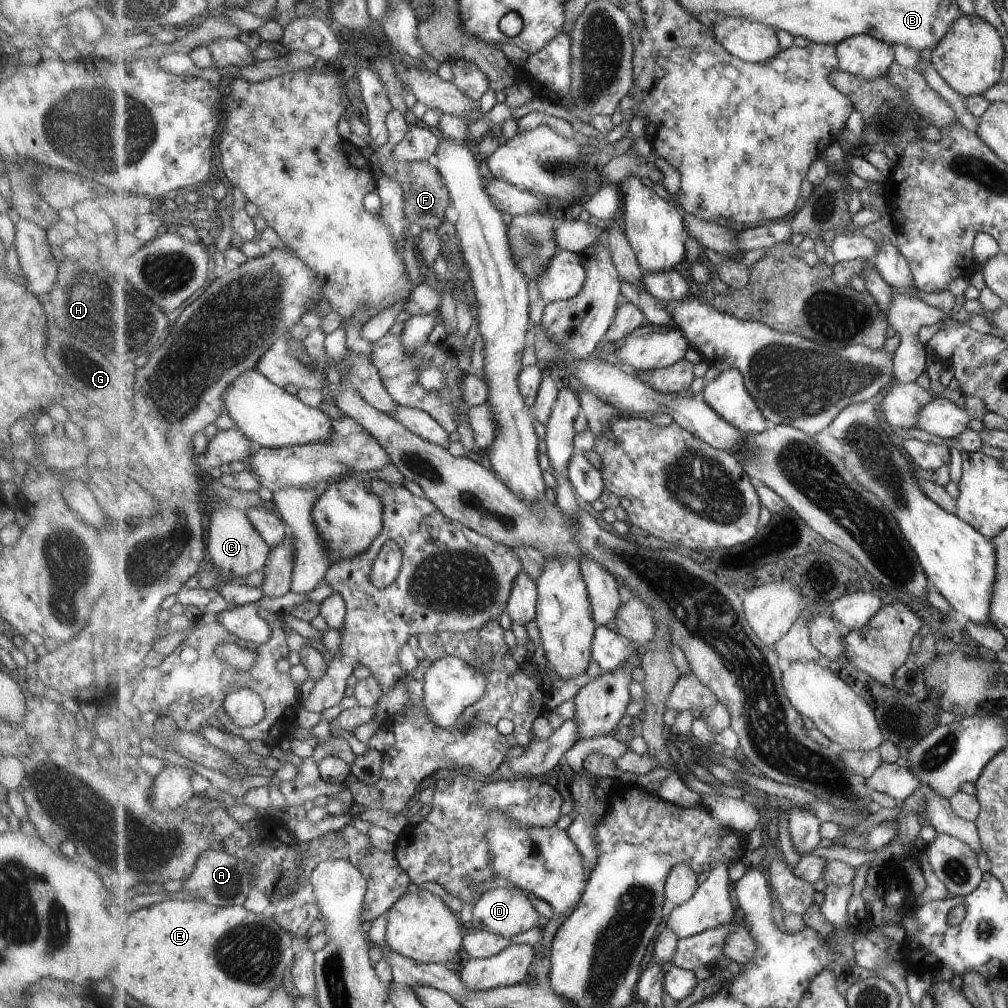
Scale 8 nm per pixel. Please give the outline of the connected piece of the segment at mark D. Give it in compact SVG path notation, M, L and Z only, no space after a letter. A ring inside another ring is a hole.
M497 887L485 892L473 907L470 926L500 934L510 940L512 936L527 932L535 926L541 927L541 918L529 893L515 888Z

